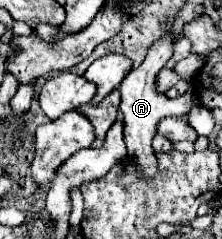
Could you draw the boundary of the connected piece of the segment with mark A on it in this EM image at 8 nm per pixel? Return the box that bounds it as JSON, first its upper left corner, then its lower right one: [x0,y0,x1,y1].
[119,31,197,177]

